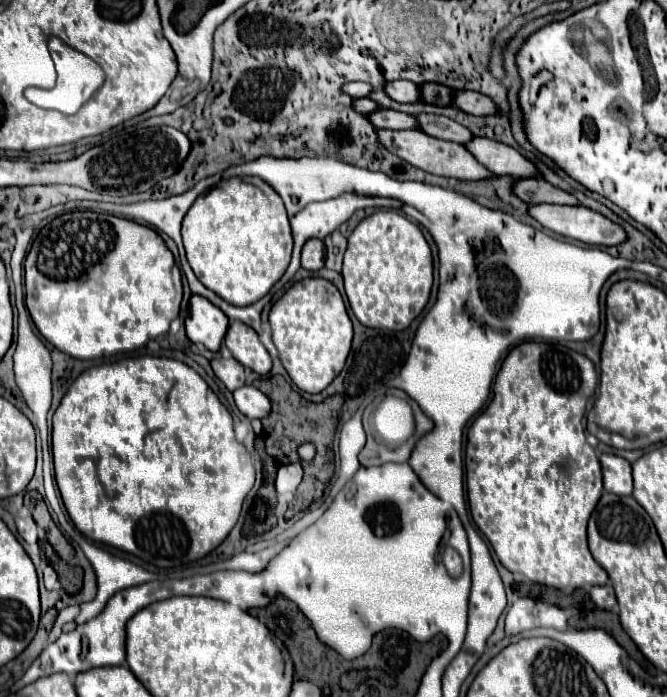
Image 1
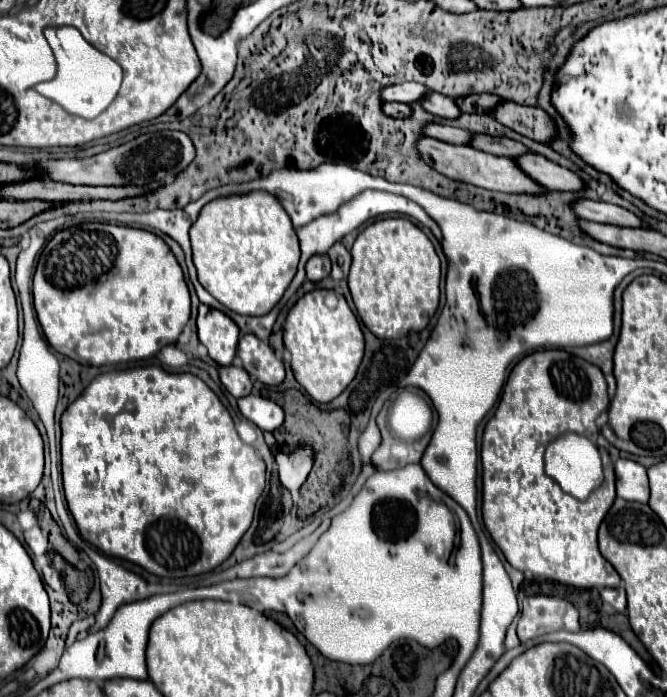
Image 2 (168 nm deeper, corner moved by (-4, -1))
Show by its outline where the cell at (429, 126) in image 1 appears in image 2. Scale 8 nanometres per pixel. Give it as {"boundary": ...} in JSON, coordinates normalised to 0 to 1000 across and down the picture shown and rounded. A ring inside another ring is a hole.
{"boundary":[[[709,191],[709,211],[721,214],[736,222],[754,222],[754,225],[772,225],[775,220],[784,222],[790,220],[790,211],[784,211],[775,202],[766,202],[760,197],[739,197],[739,194],[724,194],[724,191]]]}

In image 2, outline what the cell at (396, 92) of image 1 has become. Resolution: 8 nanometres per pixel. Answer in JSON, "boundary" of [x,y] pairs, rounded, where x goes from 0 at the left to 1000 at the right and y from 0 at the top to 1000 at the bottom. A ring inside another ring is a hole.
{"boundary":[[[643,131],[643,136],[637,136],[634,142],[628,142],[628,148],[634,151],[637,159],[649,162],[649,165],[658,165],[658,168],[670,168],[670,171],[679,171],[679,168],[688,168],[691,159],[685,156],[682,145],[655,133],[655,131]]]}

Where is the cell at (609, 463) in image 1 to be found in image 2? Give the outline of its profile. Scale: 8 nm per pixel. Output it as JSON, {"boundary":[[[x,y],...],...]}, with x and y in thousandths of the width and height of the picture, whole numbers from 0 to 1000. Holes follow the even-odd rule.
{"boundary":[[[925,659],[922,693],[925,693],[925,713],[955,722],[970,722],[973,693],[970,693],[970,673],[964,667],[946,659]]]}

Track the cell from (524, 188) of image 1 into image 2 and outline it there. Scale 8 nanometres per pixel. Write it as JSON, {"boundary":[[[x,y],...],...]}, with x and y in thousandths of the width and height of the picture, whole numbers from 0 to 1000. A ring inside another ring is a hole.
{"boundary":[[[862,286],[853,291],[853,297],[871,311],[895,320],[919,320],[919,323],[937,323],[937,326],[967,326],[946,303],[937,303],[934,297],[913,294],[904,288],[886,288],[886,286]]]}

